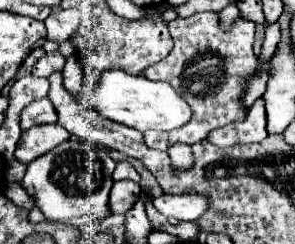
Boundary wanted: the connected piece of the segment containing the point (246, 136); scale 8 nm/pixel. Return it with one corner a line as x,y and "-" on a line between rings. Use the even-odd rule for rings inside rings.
258,98
250,112
248,118
240,124
226,124
214,132
208,134
208,142
220,146
220,148
228,148
228,146
236,146
236,144
254,144
254,142
262,142
268,136
266,132
266,108
262,104
262,98

